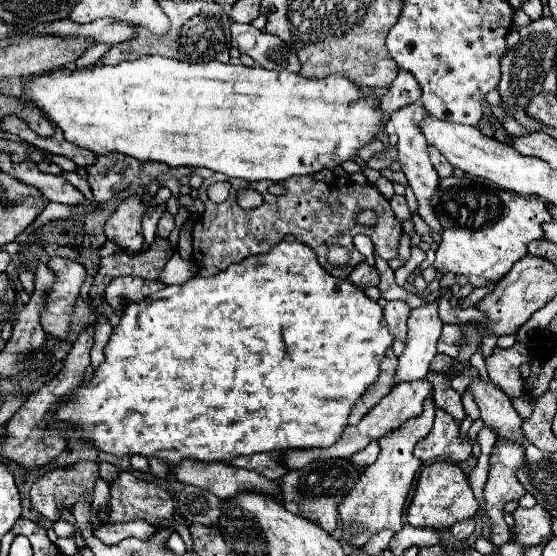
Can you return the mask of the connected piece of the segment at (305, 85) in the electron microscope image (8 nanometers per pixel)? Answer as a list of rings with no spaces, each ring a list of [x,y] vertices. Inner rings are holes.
[[[146,55],[144,59],[136,61],[124,61],[120,65],[96,65],[90,69],[56,69],[52,73],[46,73],[34,81],[26,83],[26,91],[22,93],[22,99],[28,99],[32,105],[38,105],[48,119],[58,125],[64,131],[64,137],[84,149],[90,149],[94,153],[108,153],[108,151],[118,151],[124,155],[130,155],[140,161],[160,161],[170,167],[180,167],[180,165],[190,165],[190,167],[208,167],[212,171],[224,173],[228,177],[240,177],[246,181],[262,181],[270,179],[274,183],[290,179],[294,175],[314,175],[324,169],[334,169],[340,167],[344,161],[352,161],[358,157],[362,147],[368,147],[378,141],[378,135],[384,129],[384,109],[378,99],[372,99],[370,95],[364,95],[362,89],[346,79],[344,75],[328,75],[322,79],[316,77],[302,77],[298,73],[290,71],[268,71],[264,67],[244,67],[244,65],[234,65],[234,63],[220,63],[220,61],[208,61],[208,63],[186,63],[186,61],[176,61],[160,55]]]

